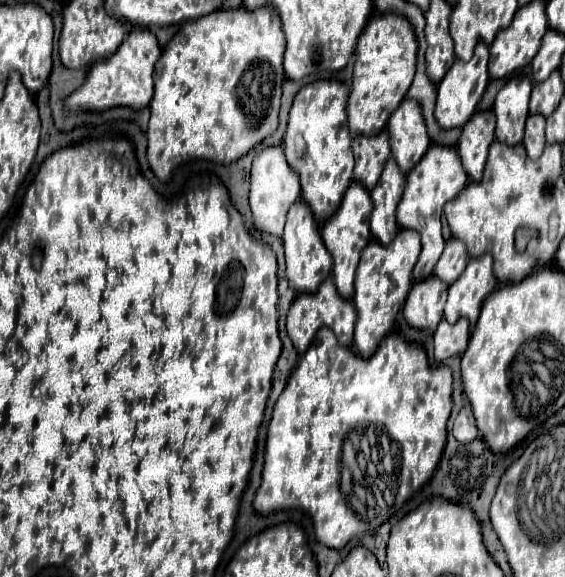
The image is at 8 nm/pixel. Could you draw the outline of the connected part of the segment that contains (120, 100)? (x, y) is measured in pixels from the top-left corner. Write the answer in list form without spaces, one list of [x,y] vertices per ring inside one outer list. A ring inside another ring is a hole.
[[[132,29],[126,35],[126,39],[120,43],[120,47],[116,49],[114,55],[100,59],[90,67],[84,85],[68,97],[66,107],[68,109],[80,107],[80,109],[90,109],[90,111],[92,109],[104,111],[104,109],[116,107],[116,105],[126,105],[132,109],[146,107],[154,93],[154,67],[160,59],[160,53],[162,53],[162,49],[158,45],[154,31]]]

